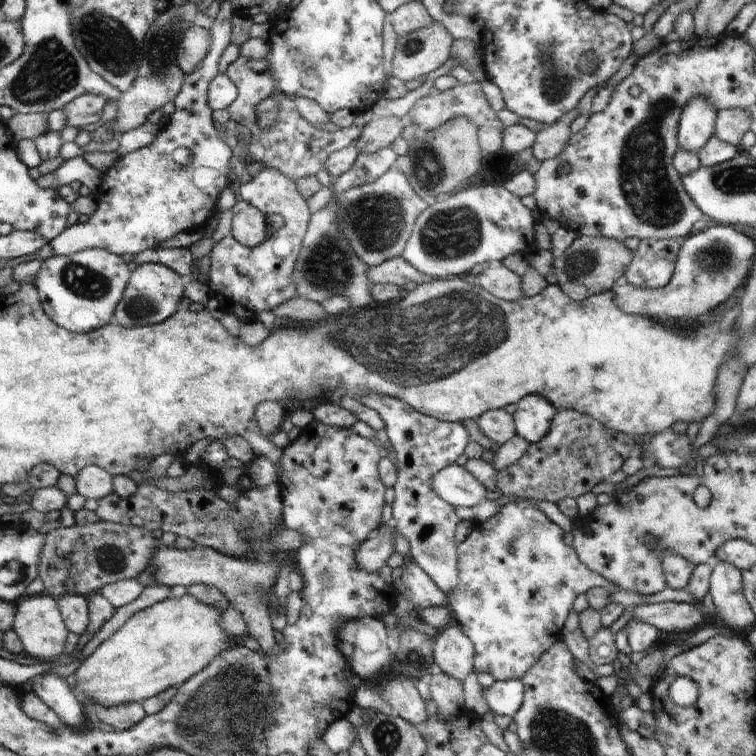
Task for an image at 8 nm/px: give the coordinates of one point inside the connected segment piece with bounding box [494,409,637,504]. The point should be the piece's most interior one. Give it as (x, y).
(578, 452)

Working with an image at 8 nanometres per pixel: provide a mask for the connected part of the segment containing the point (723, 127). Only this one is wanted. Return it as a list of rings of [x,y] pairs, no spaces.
[[[744,109],[718,110],[714,135],[720,138],[720,140],[741,149],[740,140],[749,131],[750,125],[750,113]]]

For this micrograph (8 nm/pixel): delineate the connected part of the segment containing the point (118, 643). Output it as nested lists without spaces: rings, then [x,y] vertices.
[[[188,594],[181,598],[164,599],[154,606],[135,612],[109,639],[101,636],[92,644],[90,656],[70,670],[81,682],[82,692],[78,696],[83,703],[102,703],[115,707],[143,701],[171,686],[182,686],[191,676],[232,647],[232,636],[222,626],[222,613],[218,607],[196,600]]]

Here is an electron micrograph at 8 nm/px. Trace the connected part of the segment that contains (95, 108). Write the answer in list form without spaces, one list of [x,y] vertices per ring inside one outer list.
[[[84,95],[71,103],[68,103],[63,108],[66,123],[63,125],[70,125],[82,130],[90,124],[102,122],[104,116],[104,108],[108,106],[109,97],[104,95]]]

